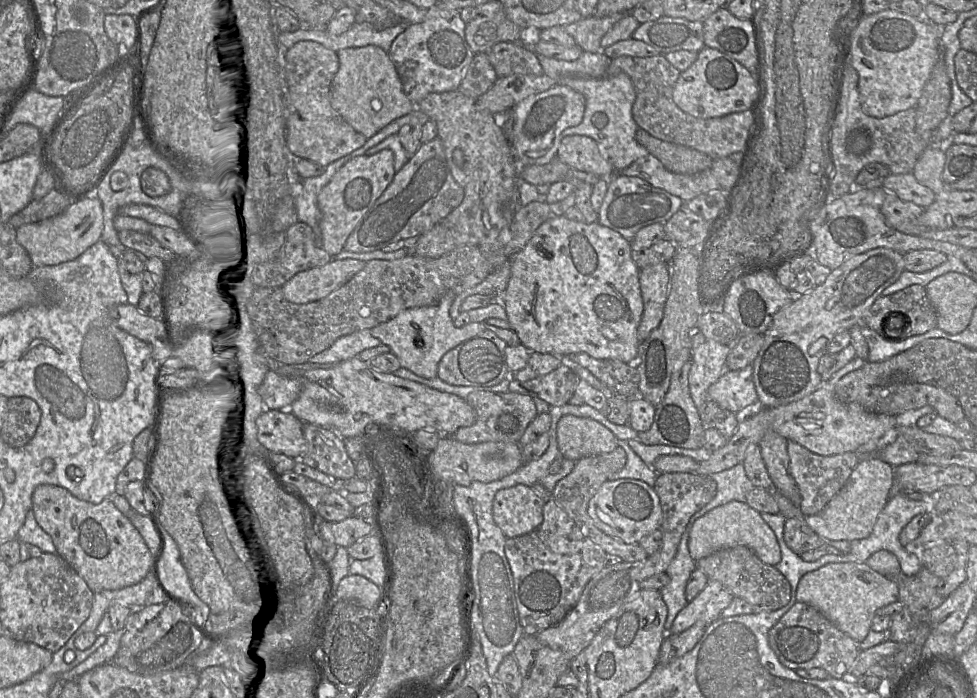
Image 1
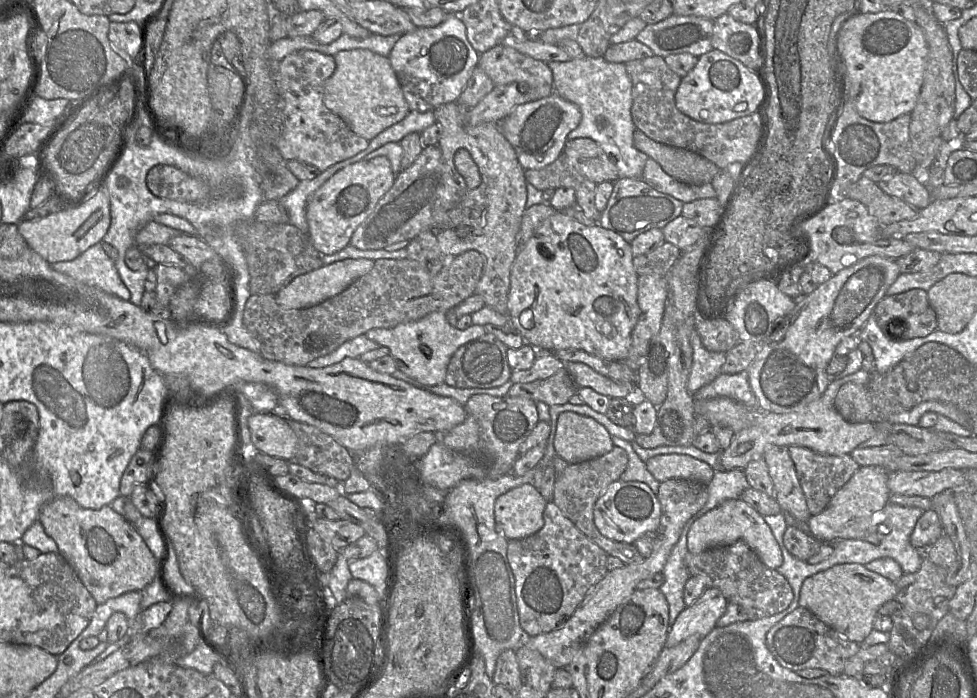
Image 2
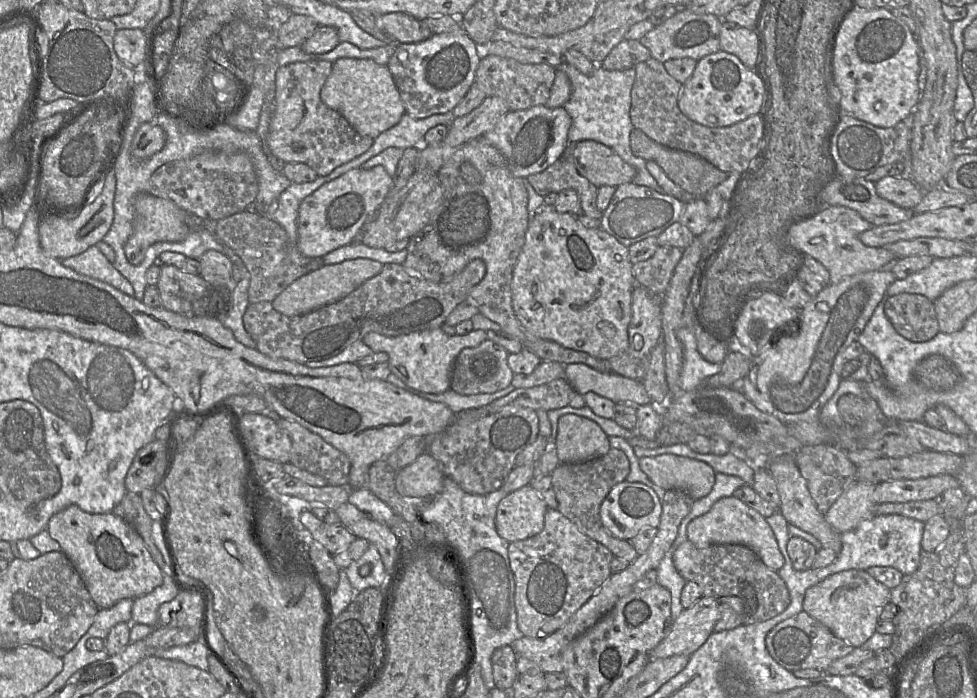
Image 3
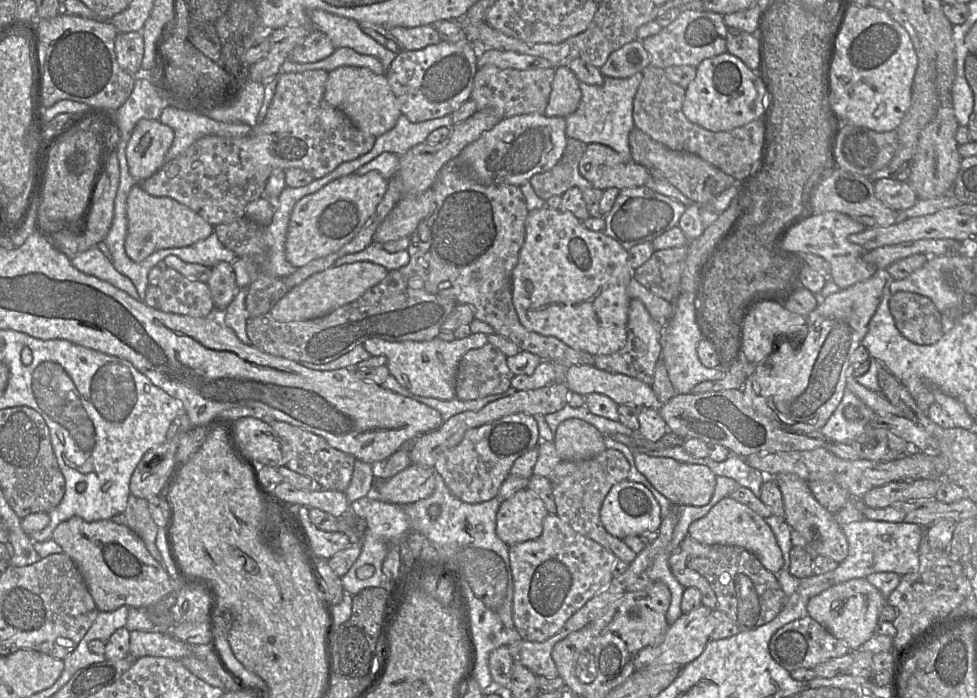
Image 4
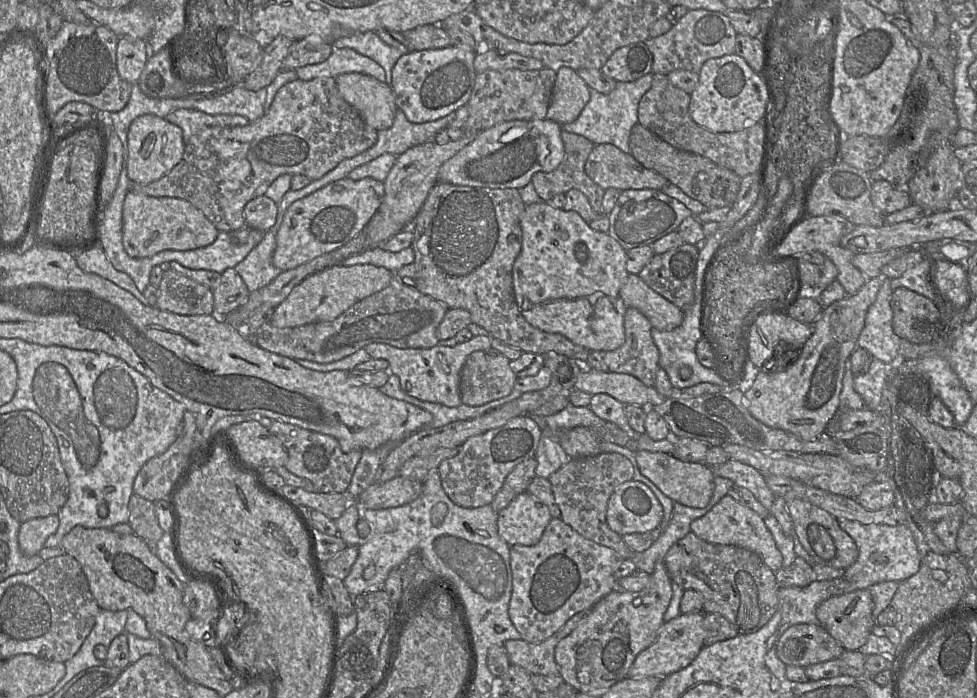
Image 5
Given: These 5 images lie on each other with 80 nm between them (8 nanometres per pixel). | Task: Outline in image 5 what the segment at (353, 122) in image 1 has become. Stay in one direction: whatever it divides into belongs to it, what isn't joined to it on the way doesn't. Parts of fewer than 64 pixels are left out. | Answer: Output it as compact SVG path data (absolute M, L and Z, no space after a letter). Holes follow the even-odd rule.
M344 73L335 78L341 97L354 107L376 131L392 126L398 110L392 88L384 81L361 73Z

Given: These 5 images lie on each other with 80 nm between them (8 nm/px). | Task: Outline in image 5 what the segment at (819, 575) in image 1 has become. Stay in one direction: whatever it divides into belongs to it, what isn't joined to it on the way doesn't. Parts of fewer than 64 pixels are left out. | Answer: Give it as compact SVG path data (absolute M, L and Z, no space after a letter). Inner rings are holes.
M869 589L855 590L833 596L823 601L816 609L819 625L825 629L845 650L859 650L868 640L876 624L872 611L874 603Z

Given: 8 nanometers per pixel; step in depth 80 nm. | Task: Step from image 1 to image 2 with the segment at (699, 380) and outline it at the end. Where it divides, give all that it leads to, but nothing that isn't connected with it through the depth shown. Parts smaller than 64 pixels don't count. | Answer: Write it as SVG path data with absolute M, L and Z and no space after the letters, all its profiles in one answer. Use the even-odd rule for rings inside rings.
M696 328L690 334L690 343L693 349L693 363L687 389L691 394L694 394L721 374L726 353L708 351L703 346Z

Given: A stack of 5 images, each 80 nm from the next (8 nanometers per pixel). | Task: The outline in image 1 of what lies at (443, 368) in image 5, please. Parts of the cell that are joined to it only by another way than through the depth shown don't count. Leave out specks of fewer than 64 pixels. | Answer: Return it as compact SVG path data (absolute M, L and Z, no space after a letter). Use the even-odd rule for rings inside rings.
M445 295L437 305L405 309L389 321L372 328L371 334L391 348L402 367L424 378L438 377L438 365L443 355L486 329L483 322L471 322L457 328L450 316L454 299L454 295Z

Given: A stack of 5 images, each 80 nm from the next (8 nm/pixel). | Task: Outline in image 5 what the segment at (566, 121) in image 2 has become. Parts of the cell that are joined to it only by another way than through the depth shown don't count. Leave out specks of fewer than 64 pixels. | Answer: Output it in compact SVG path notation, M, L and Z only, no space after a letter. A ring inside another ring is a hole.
M512 120L500 123L477 133L474 139L441 166L437 181L458 186L488 189L522 189L531 182L538 172L549 173L555 170L564 158L564 144L561 139L563 125L548 120Z

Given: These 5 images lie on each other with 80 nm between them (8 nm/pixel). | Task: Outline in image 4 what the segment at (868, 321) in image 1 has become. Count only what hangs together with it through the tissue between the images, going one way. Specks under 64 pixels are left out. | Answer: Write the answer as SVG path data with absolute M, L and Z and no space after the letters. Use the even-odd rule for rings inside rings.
M898 291L890 298L889 309L898 331L915 344L934 344L945 332L945 317L926 296Z

